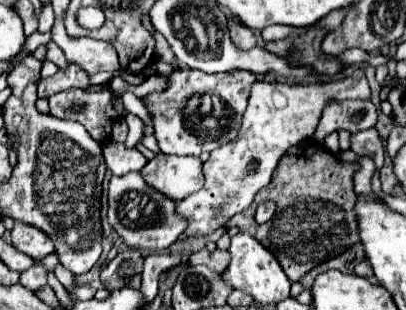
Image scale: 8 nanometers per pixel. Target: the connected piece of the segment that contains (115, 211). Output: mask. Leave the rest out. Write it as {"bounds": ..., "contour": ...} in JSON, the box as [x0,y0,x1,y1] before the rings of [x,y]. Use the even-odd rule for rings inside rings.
{"bounds":[109,172,187,252],"contour":[[[129,172],[125,176],[113,176],[109,182],[109,222],[117,234],[125,240],[129,248],[161,252],[169,248],[187,228],[187,220],[177,212],[177,202],[159,190],[151,188],[139,172]]]}

